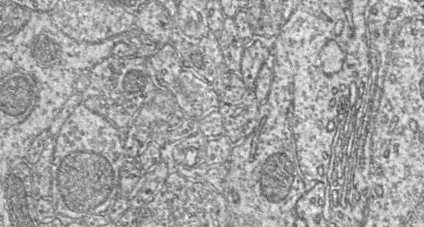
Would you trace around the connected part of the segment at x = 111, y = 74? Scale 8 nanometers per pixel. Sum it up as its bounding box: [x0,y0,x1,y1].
[82,56,158,129]

